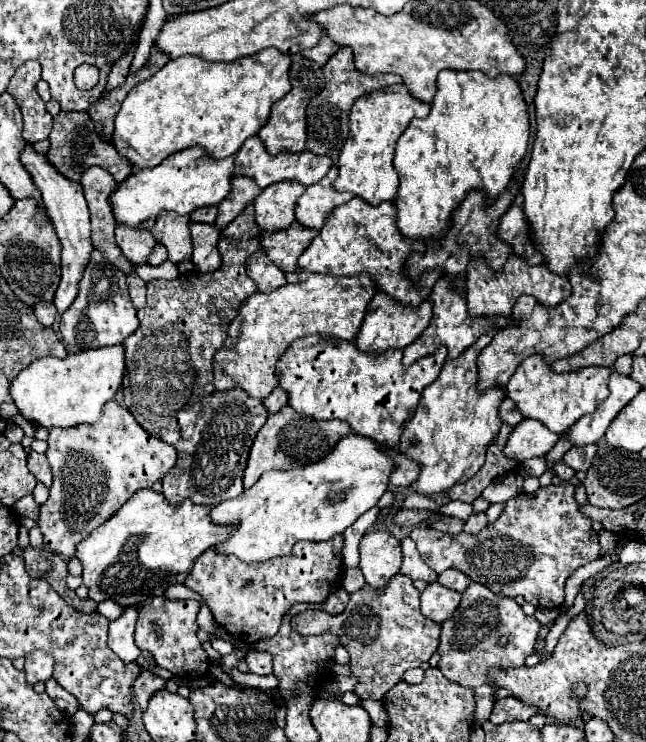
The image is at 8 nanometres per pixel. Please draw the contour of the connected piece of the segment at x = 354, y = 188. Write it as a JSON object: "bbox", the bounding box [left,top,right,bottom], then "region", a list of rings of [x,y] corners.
{"bbox":[333,85,429,207],"region":[[[405,85],[379,89],[357,99],[349,115],[349,139],[337,159],[339,177],[333,181],[333,189],[349,191],[375,207],[383,201],[393,201],[397,195],[397,173],[393,169],[395,141],[407,129],[411,119],[425,117],[427,113],[429,103],[415,99]]]}

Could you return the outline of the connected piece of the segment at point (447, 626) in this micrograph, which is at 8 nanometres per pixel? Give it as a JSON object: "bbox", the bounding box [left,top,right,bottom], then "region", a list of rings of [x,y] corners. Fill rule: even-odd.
{"bbox":[439,583,541,687],"region":[[[471,583],[467,591],[463,591],[463,599],[459,609],[447,623],[443,623],[441,643],[439,643],[439,671],[457,685],[463,687],[479,687],[493,685],[487,679],[487,671],[491,667],[521,667],[525,657],[533,653],[533,645],[537,641],[541,623],[535,617],[523,613],[511,597],[495,595],[487,591],[487,587],[479,583]],[[507,637],[507,645],[499,645],[499,639]]]}

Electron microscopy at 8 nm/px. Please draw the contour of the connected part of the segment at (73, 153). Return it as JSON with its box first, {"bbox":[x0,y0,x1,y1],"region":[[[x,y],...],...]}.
{"bbox":[47,111,133,183],"region":[[[81,111],[57,113],[53,117],[53,131],[49,135],[49,141],[51,141],[51,149],[47,153],[47,159],[71,181],[79,181],[81,173],[85,169],[89,169],[91,165],[99,165],[105,171],[109,171],[117,183],[123,183],[133,173],[131,163],[127,163],[127,159],[121,157],[111,143],[101,141],[101,137],[97,135],[97,131],[95,131],[95,127],[93,127],[93,123],[85,111],[83,113]]]}

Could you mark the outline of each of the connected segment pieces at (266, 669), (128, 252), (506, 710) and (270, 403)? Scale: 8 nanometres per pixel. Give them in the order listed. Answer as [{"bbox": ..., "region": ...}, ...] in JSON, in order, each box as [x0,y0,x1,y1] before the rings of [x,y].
[{"bbox":[245,651,273,675],"region":[[[251,651],[245,655],[245,661],[249,665],[249,673],[257,673],[257,675],[271,675],[273,673],[273,659],[269,653]]]},{"bbox":[115,225,155,263],"region":[[[117,225],[115,229],[117,245],[131,263],[147,263],[147,255],[155,247],[155,237],[147,229],[127,229]]]},{"bbox":[489,697,527,725],"region":[[[507,697],[507,699],[499,699],[493,707],[493,713],[489,717],[491,723],[501,725],[501,723],[509,723],[509,721],[519,721],[519,719],[527,719],[527,705],[523,705],[519,699],[515,697]]]},{"bbox":[263,387,289,413],"region":[[[277,387],[263,403],[265,403],[265,407],[267,407],[269,413],[277,413],[281,407],[285,407],[289,403],[289,395],[281,387]]]}]

